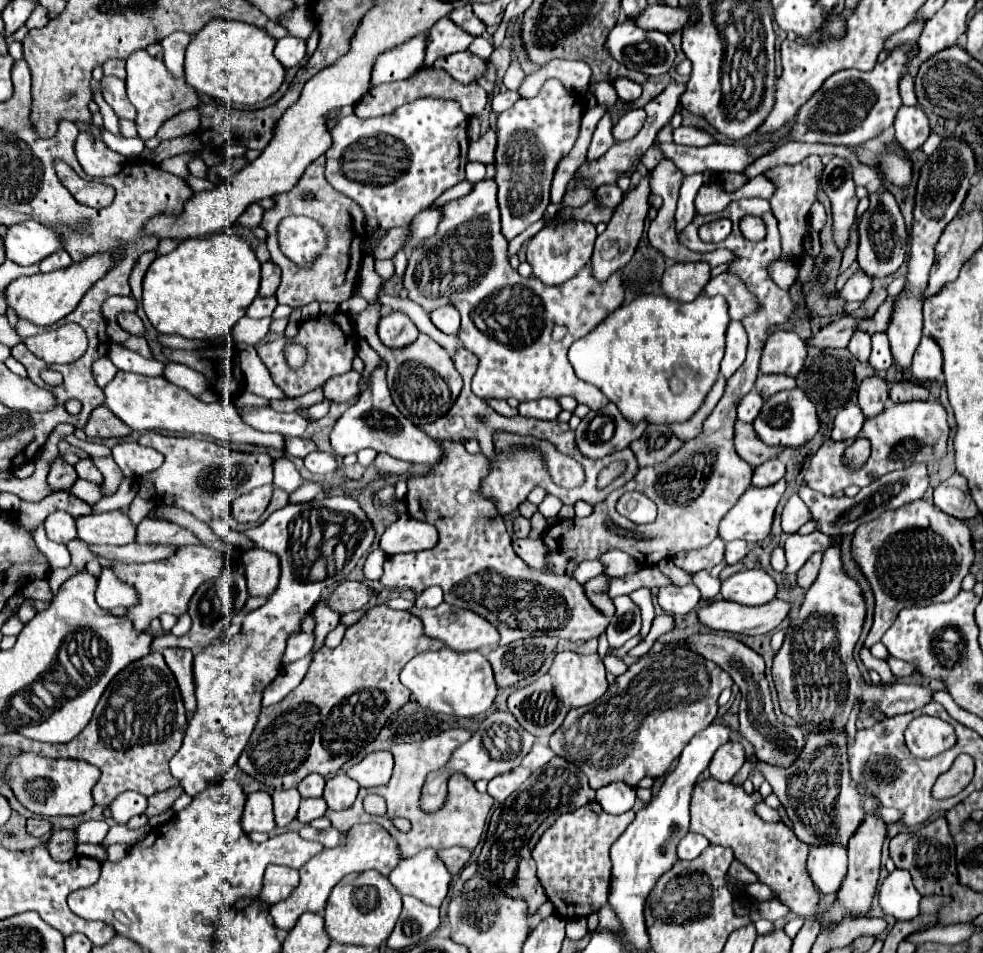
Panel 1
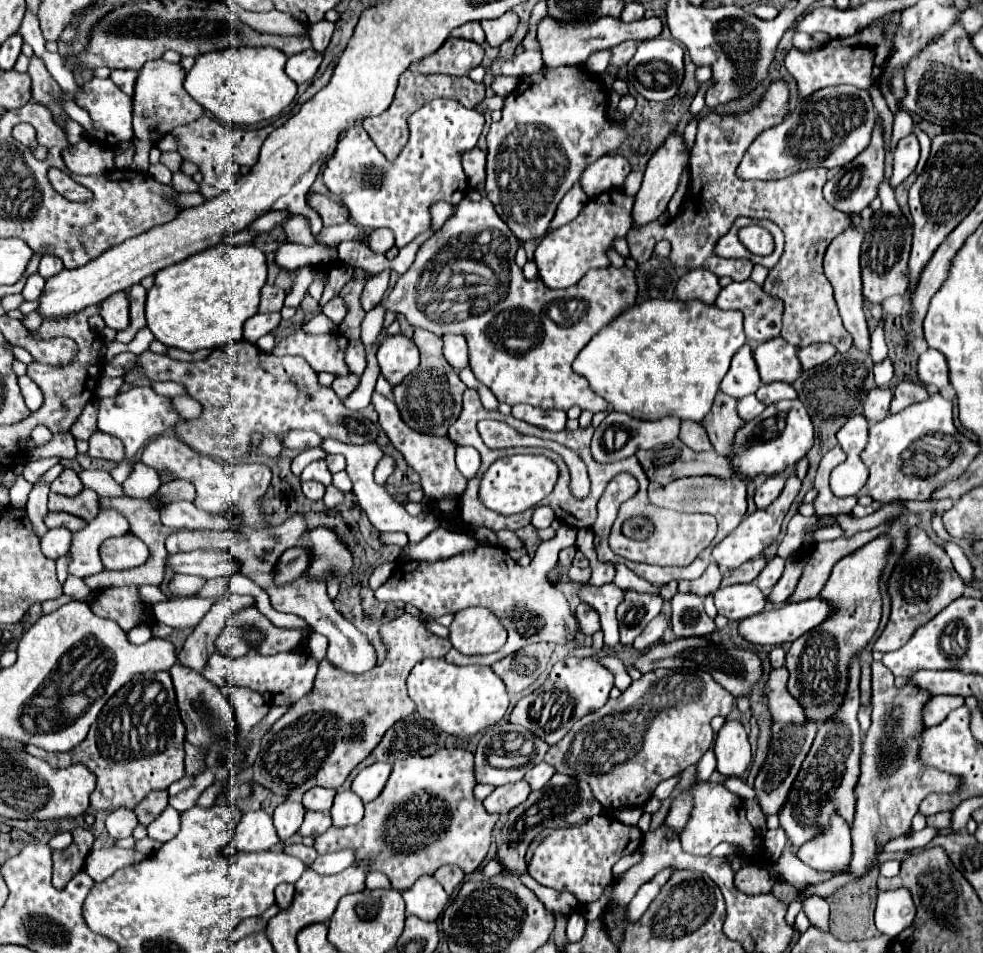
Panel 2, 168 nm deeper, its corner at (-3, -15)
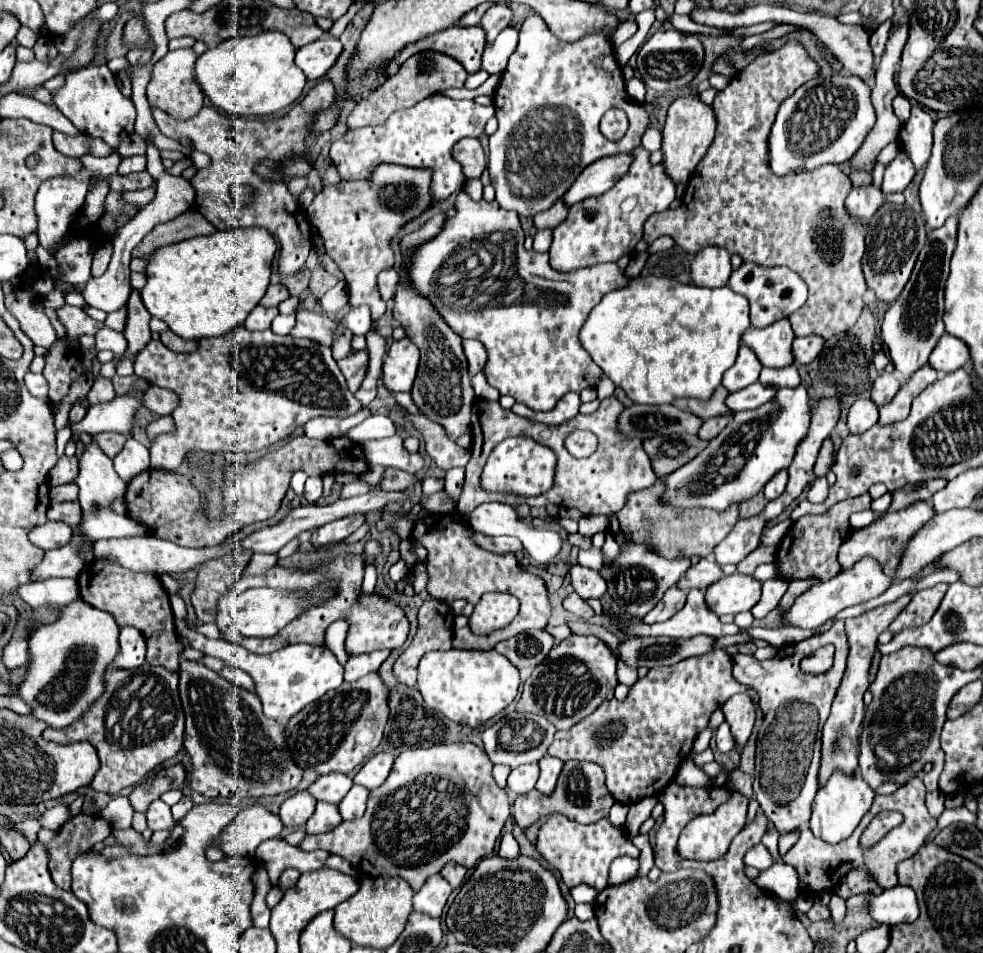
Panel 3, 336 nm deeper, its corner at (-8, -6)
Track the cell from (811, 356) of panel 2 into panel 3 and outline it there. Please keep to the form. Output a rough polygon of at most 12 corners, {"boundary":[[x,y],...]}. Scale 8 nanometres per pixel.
{"boundary":[[820,336],[794,338],[792,354],[796,364],[808,364],[820,354]]}

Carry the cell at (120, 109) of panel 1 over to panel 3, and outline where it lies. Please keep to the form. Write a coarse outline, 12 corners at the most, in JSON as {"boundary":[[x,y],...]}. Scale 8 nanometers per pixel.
{"boundary":[[108,66],[68,72],[52,100],[82,134],[118,148],[134,102]]}

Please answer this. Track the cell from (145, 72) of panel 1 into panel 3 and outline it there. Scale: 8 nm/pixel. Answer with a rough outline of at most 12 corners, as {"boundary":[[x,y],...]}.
{"boundary":[[170,50],[154,64],[148,102],[186,120],[204,94],[196,52]]}

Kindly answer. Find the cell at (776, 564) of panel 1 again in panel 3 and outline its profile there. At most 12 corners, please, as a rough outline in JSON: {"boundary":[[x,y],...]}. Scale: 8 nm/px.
{"boundary":[[762,564],[756,568],[754,576],[766,582],[776,576],[774,564]]}

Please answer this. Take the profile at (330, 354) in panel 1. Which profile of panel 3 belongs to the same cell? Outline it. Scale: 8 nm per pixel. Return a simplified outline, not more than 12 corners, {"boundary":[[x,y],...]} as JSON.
{"boundary":[[298,310],[294,338],[332,346],[336,322],[314,310]]}

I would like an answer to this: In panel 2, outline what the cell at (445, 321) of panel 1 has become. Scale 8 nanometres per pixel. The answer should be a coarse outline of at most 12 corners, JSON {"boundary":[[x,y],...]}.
{"boundary":[[443,335],[443,355],[459,371],[467,365],[463,335]]}

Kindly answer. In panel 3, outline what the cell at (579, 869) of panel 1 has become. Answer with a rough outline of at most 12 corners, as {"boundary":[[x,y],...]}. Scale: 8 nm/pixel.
{"boundary":[[564,814],[542,826],[536,848],[564,884],[608,886],[618,856],[640,850],[604,818]]}

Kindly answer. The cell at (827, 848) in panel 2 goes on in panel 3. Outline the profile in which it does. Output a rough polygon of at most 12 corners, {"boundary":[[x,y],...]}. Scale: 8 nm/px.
{"boundary":[[834,770],[812,802],[810,830],[846,840],[872,806],[858,774]]}

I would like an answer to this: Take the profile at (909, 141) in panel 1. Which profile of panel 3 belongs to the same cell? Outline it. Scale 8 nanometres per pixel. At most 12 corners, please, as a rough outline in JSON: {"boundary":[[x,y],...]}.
{"boundary":[[908,154],[886,166],[882,194],[904,192],[914,170]]}

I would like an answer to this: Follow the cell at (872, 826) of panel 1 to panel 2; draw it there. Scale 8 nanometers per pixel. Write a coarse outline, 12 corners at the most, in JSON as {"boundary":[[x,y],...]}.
{"boundary":[[873,661],[873,723],[855,787],[859,881],[957,775],[915,759],[929,699]]}

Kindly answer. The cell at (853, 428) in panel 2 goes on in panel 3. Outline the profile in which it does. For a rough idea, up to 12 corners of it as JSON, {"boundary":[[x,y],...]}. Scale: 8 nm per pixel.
{"boundary":[[856,400],[848,412],[852,434],[864,434],[878,422],[872,400]]}

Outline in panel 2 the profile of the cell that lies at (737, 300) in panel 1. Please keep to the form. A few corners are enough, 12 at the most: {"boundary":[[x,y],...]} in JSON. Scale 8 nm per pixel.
{"boundary":[[733,281],[715,305],[745,317],[745,335],[769,341],[781,331],[783,303],[753,281]]}

